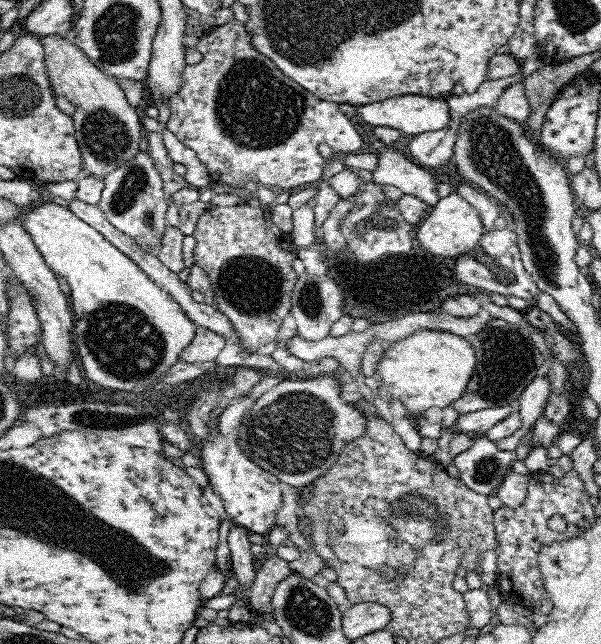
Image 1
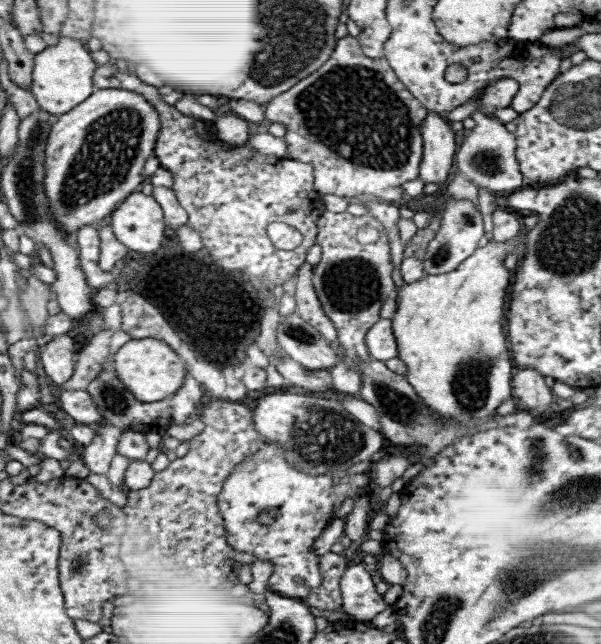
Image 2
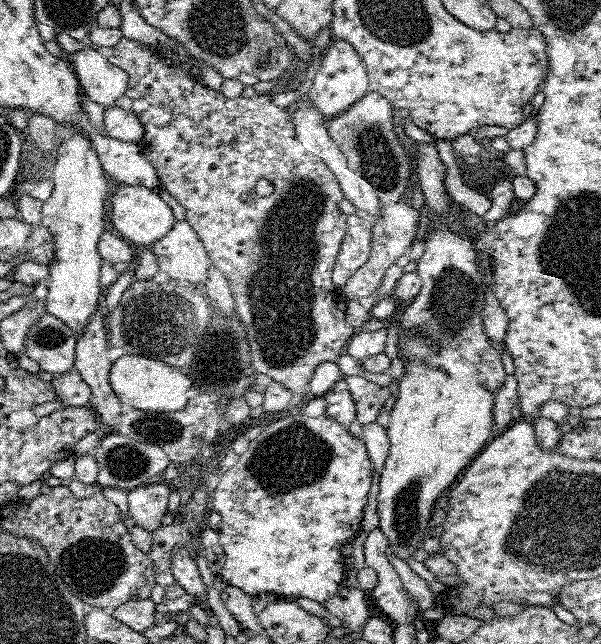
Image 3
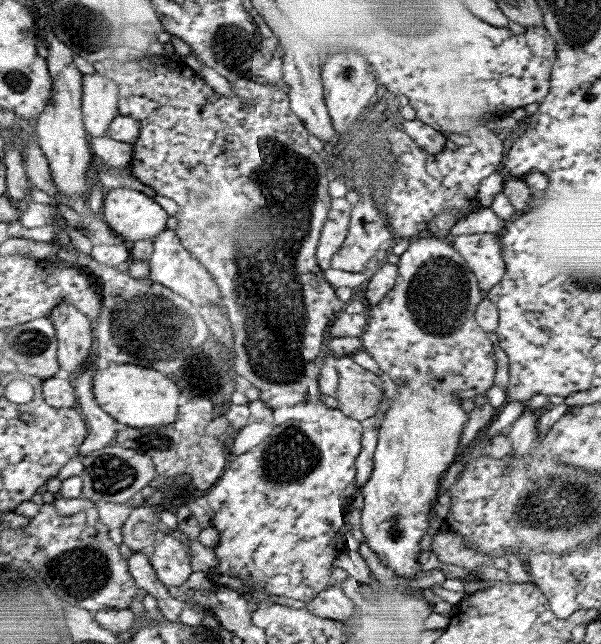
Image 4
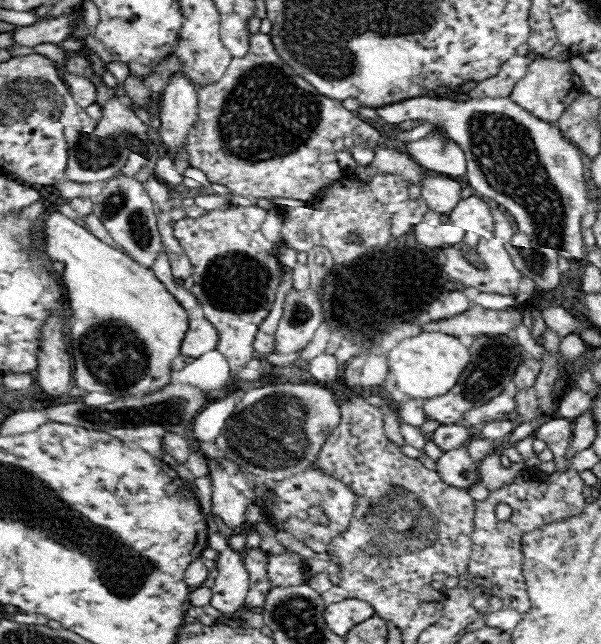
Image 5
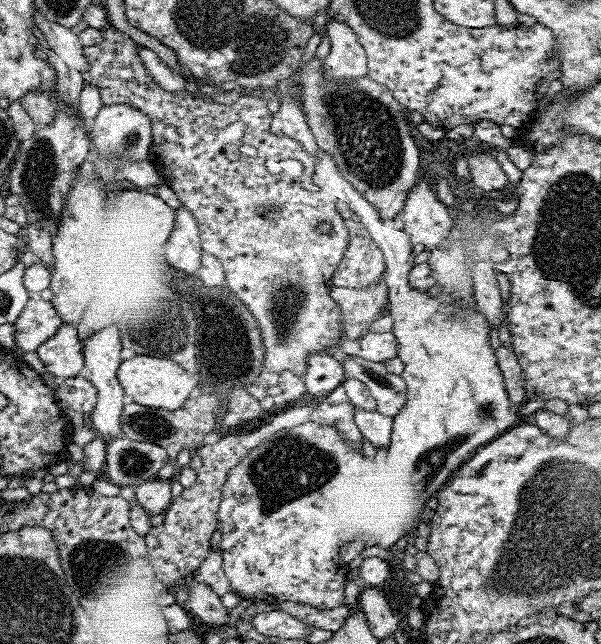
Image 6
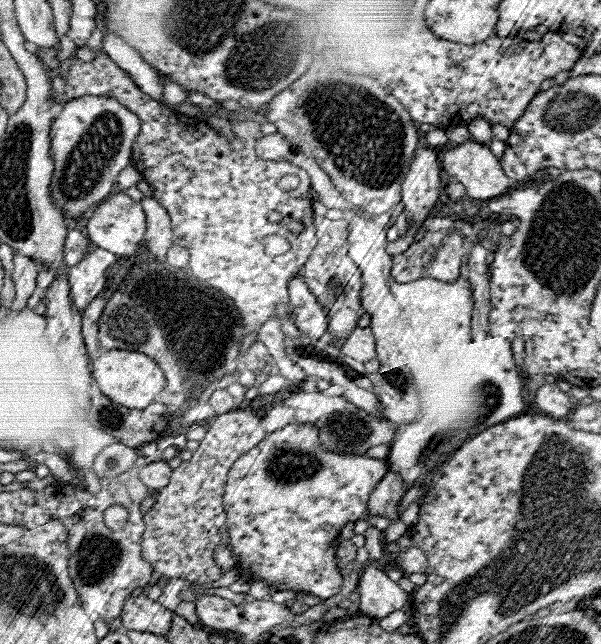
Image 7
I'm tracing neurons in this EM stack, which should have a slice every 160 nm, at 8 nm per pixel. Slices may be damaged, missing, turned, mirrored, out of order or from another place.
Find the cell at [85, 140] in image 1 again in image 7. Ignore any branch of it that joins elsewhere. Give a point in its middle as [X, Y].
[473, 164]

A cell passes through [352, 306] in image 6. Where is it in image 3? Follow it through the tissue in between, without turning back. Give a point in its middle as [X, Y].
[380, 168]

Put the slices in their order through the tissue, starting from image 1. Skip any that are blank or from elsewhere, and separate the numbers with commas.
1, 5, 2, 7, 6, 3, 4

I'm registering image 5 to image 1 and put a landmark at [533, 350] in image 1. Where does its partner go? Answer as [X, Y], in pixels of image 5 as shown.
[519, 347]

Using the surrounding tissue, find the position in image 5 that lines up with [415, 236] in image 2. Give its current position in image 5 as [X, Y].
[171, 233]

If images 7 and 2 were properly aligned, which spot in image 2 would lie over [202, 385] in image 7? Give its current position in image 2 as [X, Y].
[216, 380]

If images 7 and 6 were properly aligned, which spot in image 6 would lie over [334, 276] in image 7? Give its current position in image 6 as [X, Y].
[362, 277]

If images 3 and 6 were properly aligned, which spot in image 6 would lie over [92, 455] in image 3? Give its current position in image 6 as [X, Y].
[95, 456]

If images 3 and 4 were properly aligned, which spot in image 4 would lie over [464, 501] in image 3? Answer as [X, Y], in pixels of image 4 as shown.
[451, 483]

